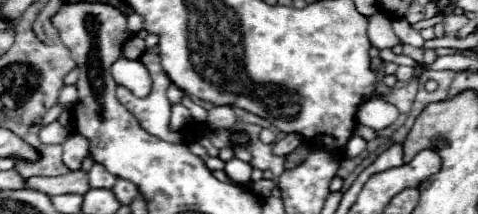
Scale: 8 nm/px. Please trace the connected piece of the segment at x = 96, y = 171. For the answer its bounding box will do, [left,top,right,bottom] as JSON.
[90,163,116,189]

